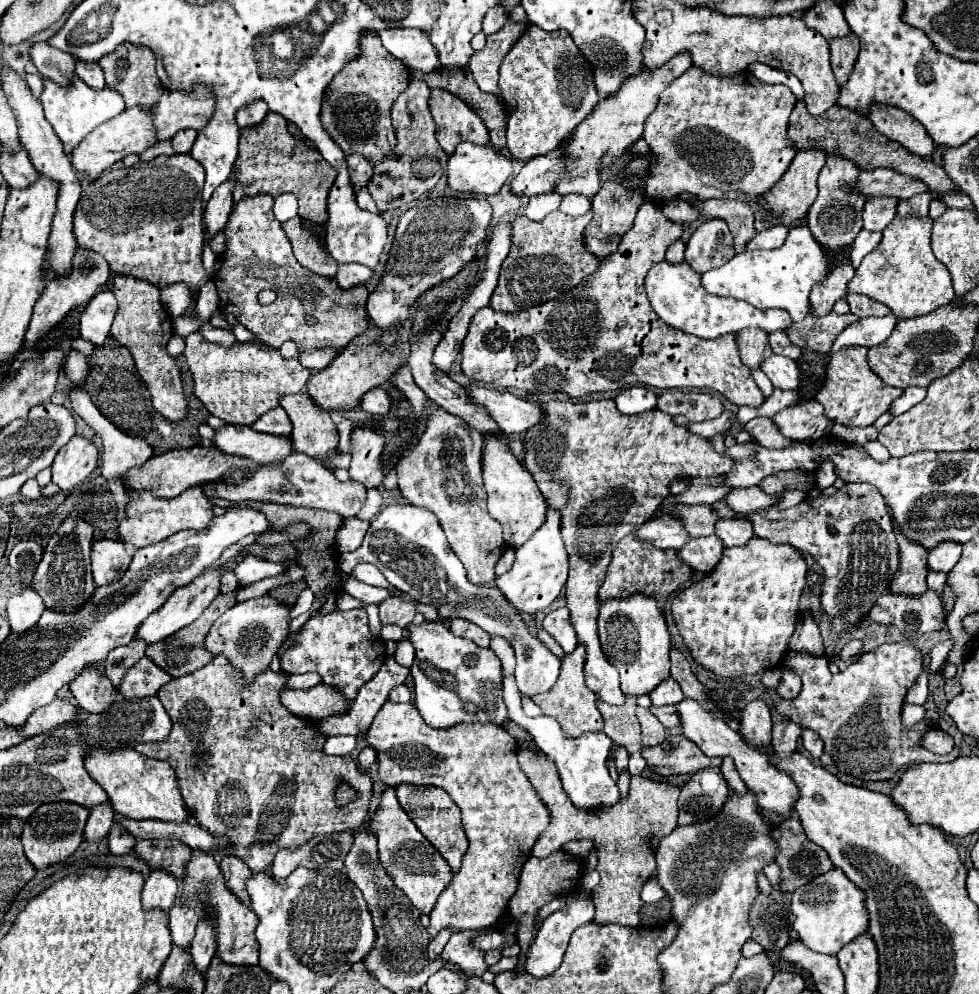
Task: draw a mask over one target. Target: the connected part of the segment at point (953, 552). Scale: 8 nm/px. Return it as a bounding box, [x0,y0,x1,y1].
[928,540,962,572]

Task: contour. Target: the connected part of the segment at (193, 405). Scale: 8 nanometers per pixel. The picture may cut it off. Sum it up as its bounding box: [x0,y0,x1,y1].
[84,336,210,454]

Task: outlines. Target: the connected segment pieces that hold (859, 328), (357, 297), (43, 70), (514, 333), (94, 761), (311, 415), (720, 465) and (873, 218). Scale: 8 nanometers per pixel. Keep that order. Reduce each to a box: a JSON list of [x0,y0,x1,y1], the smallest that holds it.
[[832,314,896,352],[214,194,368,352],[30,42,74,86],[462,196,764,408],[86,748,188,822],[280,392,338,458],[524,400,732,704],[862,198,896,230]]

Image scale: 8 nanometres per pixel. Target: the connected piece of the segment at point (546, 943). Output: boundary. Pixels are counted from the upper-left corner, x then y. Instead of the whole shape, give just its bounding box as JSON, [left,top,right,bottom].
[524,896,594,978]

